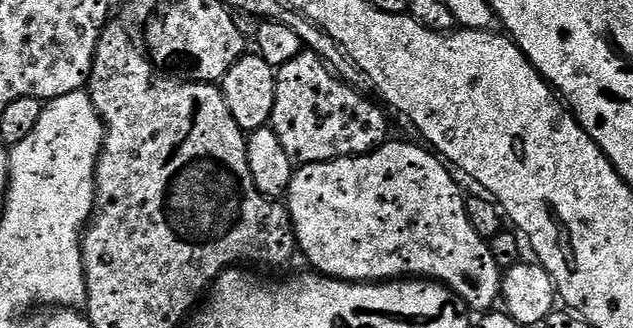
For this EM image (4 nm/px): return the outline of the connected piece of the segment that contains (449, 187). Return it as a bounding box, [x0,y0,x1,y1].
[287,139,503,310]

